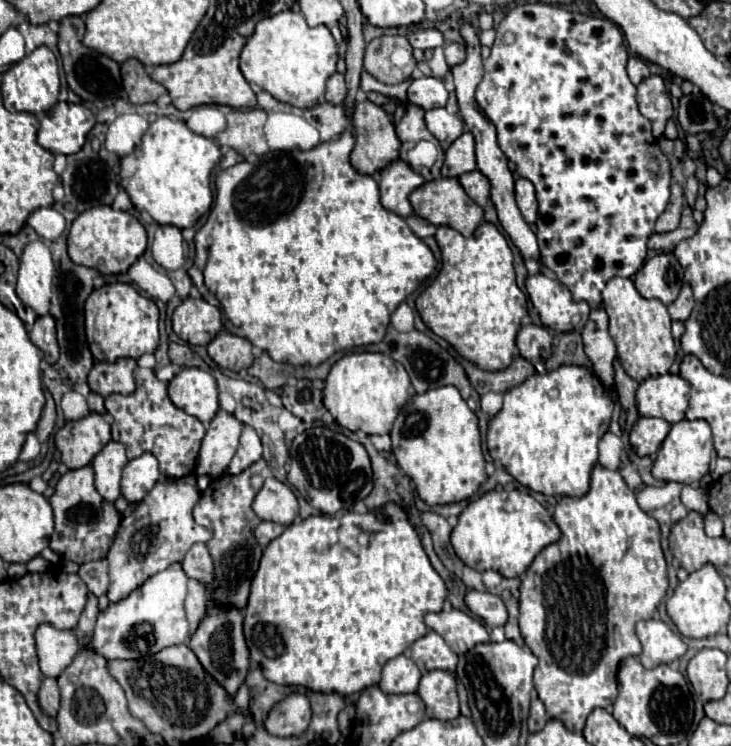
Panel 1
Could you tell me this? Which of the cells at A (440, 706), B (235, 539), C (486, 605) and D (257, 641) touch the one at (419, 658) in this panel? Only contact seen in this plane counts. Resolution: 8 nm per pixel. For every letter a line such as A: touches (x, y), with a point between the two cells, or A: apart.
A: touches (438, 669)
B: apart
C: apart
D: touches (417, 639)

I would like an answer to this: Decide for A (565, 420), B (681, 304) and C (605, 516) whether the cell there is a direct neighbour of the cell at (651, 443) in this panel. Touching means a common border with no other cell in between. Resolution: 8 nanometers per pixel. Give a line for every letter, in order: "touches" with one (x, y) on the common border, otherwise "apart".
A: apart
B: apart
C: apart

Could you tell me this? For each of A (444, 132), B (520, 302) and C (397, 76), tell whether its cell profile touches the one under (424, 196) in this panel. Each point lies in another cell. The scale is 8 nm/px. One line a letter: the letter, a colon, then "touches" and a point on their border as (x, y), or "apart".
A: apart
B: touches (459, 231)
C: apart

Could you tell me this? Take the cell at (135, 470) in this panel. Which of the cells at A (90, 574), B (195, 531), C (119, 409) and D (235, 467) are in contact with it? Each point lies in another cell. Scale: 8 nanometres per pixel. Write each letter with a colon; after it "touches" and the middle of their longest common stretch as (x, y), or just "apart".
A: apart
B: touches (147, 493)
C: touches (154, 457)
D: apart

